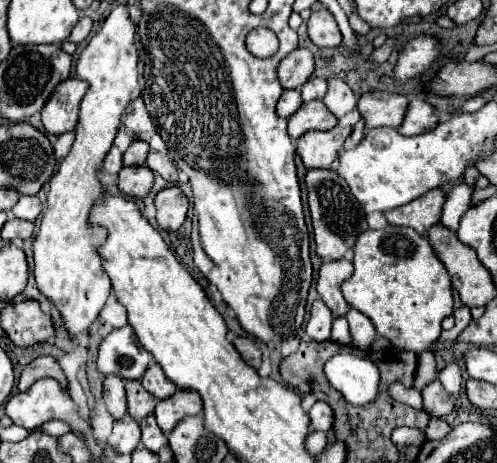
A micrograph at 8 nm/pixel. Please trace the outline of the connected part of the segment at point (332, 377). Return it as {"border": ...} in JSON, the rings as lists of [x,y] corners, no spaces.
{"border":[[[338,353],[324,365],[328,383],[338,389],[344,399],[356,407],[368,405],[378,397],[380,371],[378,367],[360,355]]]}

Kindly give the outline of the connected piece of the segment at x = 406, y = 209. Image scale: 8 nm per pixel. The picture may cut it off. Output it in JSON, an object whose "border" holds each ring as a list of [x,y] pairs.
{"border":[[[436,187],[424,193],[424,197],[410,201],[408,205],[384,213],[384,217],[388,219],[390,225],[406,225],[406,227],[412,227],[416,233],[424,235],[428,227],[440,221],[440,215],[442,215],[440,211],[442,211],[444,201],[446,201],[444,189]]]}

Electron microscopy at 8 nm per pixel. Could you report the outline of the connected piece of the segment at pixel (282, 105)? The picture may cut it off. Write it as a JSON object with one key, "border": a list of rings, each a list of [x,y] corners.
{"border":[[[284,89],[278,105],[276,105],[276,113],[284,119],[288,119],[298,107],[302,105],[302,97],[300,97],[300,91],[298,89]]]}

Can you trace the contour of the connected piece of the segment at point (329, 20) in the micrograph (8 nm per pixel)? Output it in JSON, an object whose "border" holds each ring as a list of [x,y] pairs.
{"border":[[[316,9],[308,19],[308,35],[318,47],[338,47],[342,35],[328,9]]]}

